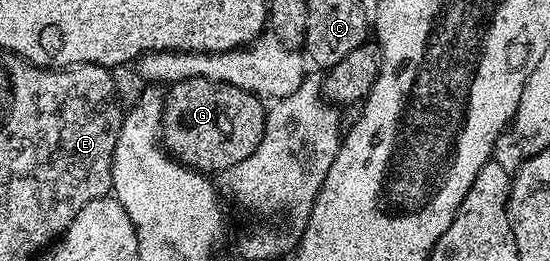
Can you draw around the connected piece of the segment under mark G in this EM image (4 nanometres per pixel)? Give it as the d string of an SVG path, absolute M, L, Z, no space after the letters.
M188 78L182 80L182 88L174 96L165 96L165 104L170 107L170 125L164 129L164 148L179 164L203 174L230 170L230 104L226 104L226 85L214 88L208 78Z

